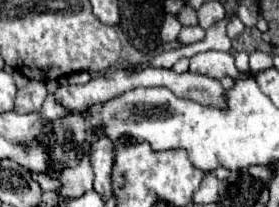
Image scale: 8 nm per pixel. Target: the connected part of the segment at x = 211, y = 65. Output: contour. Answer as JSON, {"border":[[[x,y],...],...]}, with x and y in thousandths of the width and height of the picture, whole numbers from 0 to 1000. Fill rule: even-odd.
{"border":[[[749,242],[749,251],[720,251],[699,261],[685,280],[685,348],[692,357],[728,357],[749,377],[799,377],[799,367],[828,367],[828,377],[885,377],[900,367],[892,348],[857,348],[842,329],[842,290],[828,261],[814,251],[778,251],[778,242]]]}

